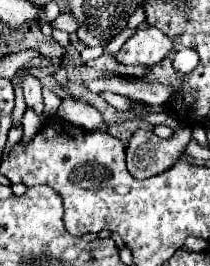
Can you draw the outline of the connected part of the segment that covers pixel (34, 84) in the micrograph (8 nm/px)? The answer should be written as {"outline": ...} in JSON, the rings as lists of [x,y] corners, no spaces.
{"outline":[[[31,72],[23,74],[23,82],[21,84],[23,84],[23,92],[25,92],[25,102],[29,106],[33,106],[39,100],[43,100],[43,96],[41,96],[41,84],[39,84],[39,80]]]}

